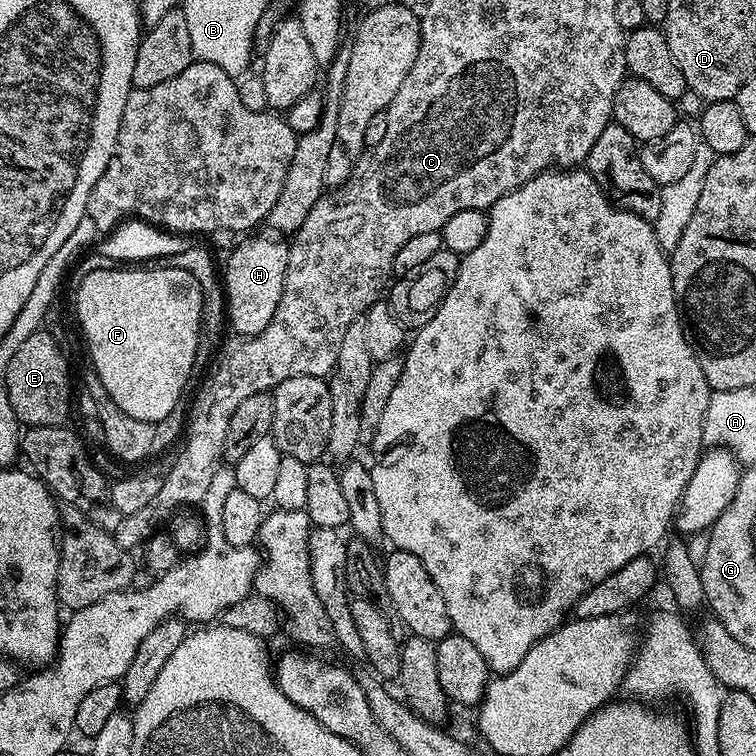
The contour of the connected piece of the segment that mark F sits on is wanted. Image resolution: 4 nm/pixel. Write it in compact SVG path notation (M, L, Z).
M106 266L110 268L96 268L93 272L88 272L80 280L80 285L76 288L76 316L80 319L80 328L84 331L84 340L88 343L88 356L92 359L91 371L98 374L102 386L106 386L106 394L118 406L118 410L126 410L130 418L138 418L142 422L158 423L170 410L174 410L176 404L181 403L180 395L184 392L184 387L188 384L188 379L194 376L192 367L194 366L195 351L198 349L199 320L202 314L203 294L201 286L194 276L182 269L158 269L144 270L141 266Z

